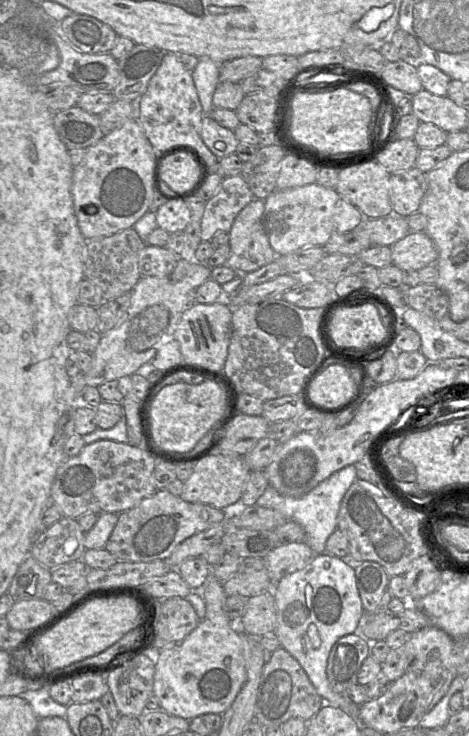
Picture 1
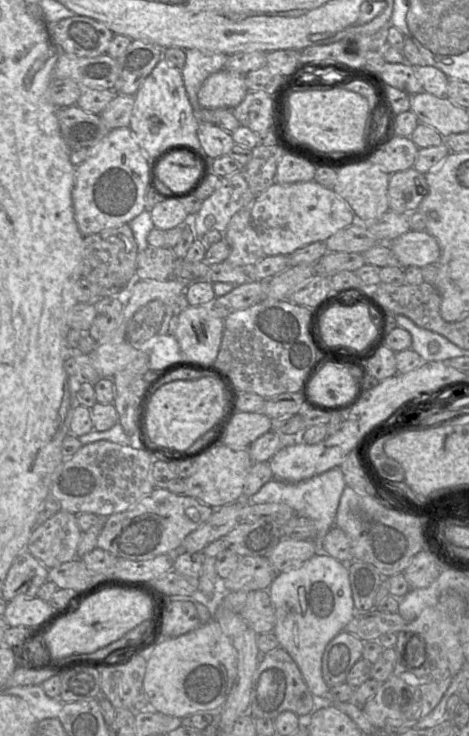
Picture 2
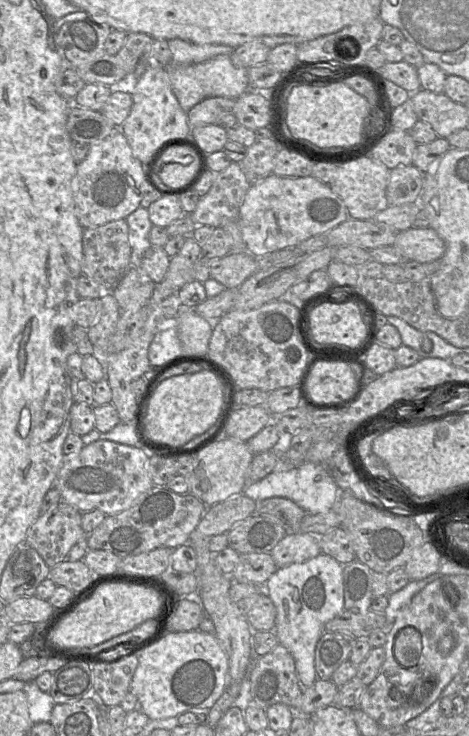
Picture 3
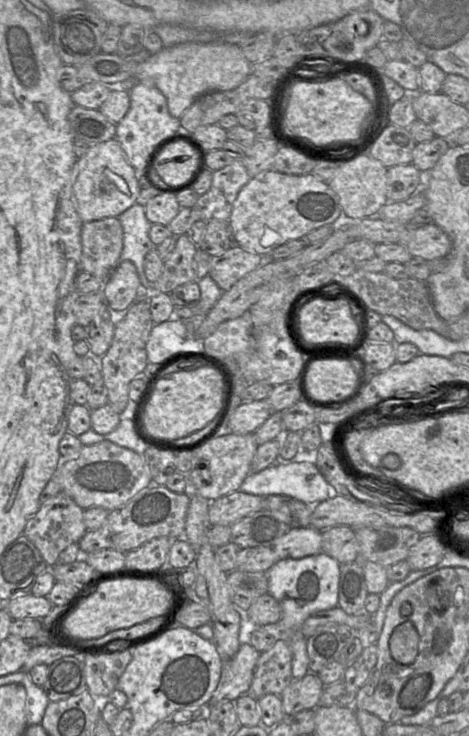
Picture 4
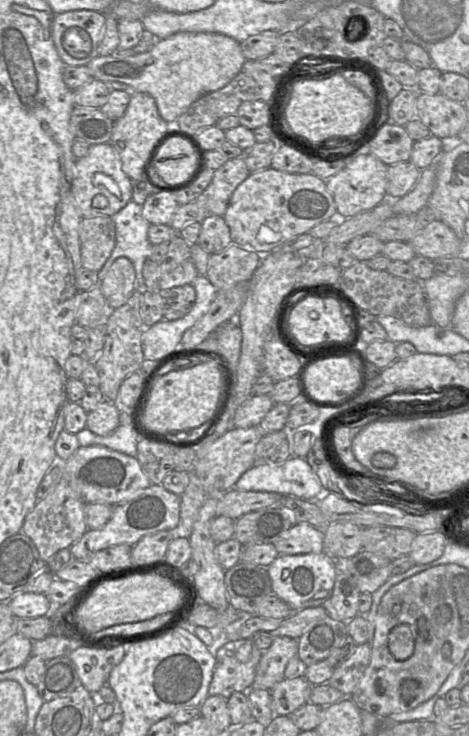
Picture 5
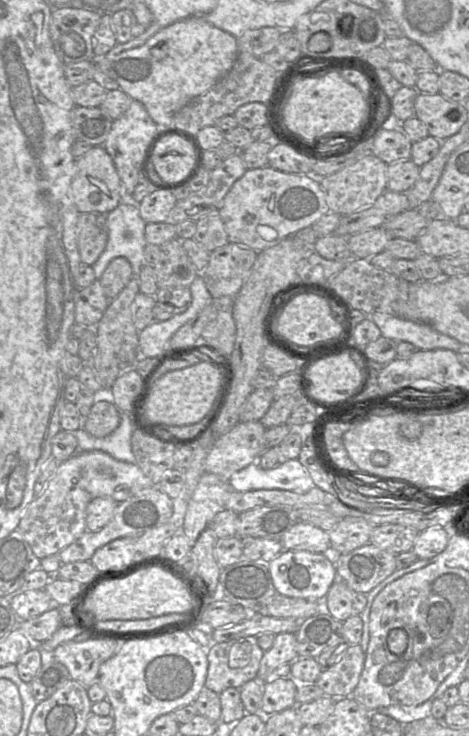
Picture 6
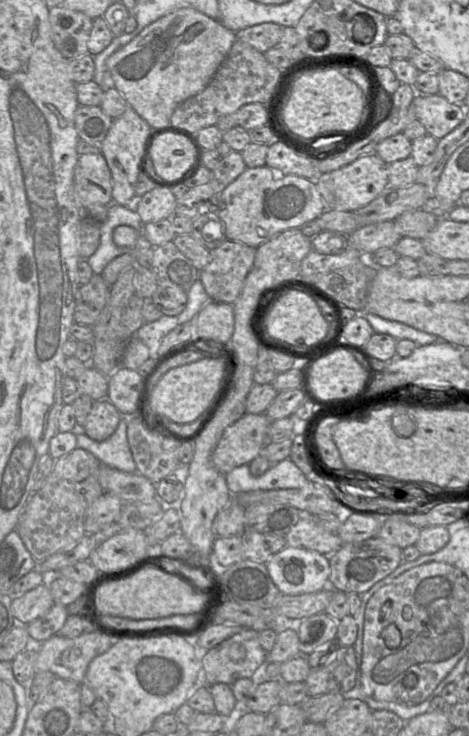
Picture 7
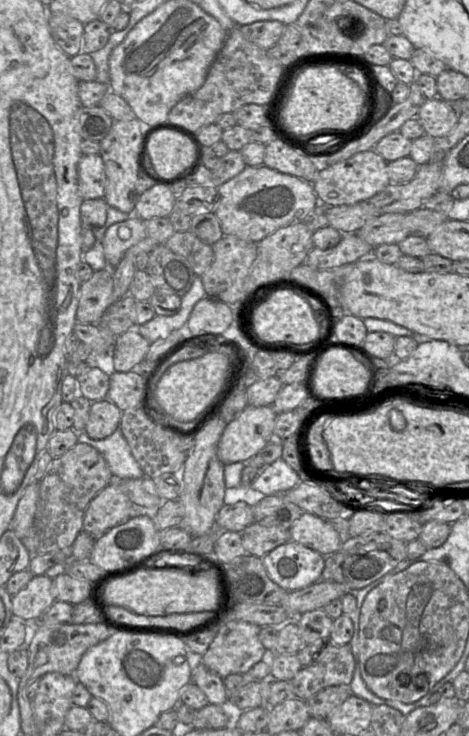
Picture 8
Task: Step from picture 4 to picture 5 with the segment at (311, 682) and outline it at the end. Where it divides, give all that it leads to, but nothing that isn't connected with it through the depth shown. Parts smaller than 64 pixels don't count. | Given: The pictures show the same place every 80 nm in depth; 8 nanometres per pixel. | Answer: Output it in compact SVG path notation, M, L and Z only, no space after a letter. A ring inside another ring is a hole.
M303 676L285 678L270 689L274 716L289 716L309 702L312 685Z

